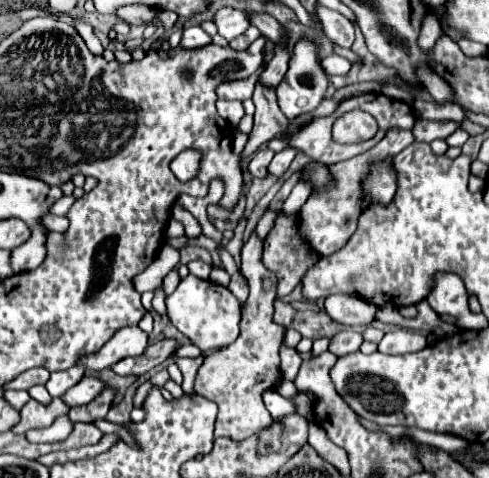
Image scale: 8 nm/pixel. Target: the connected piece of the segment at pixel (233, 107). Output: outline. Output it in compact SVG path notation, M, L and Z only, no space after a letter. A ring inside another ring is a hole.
M218 100L216 102L216 108L218 108L218 114L232 126L238 126L238 122L242 120L244 116L244 108L242 108L242 102L230 102L230 100Z

